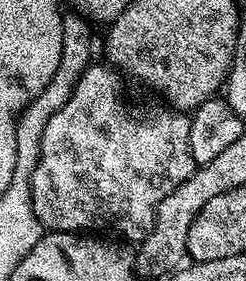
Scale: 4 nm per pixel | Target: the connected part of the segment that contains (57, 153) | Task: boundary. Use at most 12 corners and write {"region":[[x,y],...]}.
{"region":[[88,65],[41,137],[44,230],[142,243],[190,116]]}

